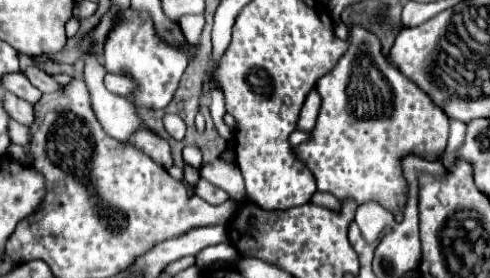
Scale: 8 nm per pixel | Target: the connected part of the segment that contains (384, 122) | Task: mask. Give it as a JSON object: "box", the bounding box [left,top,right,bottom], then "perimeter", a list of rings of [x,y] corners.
{"box":[295,28,449,216],"perimeter":[[[353,28],[349,40],[351,46],[339,64],[315,86],[321,96],[319,118],[309,134],[309,140],[295,146],[295,154],[315,176],[317,190],[329,192],[339,200],[355,200],[357,206],[377,200],[377,204],[383,204],[393,212],[393,216],[403,216],[403,208],[407,204],[407,180],[403,178],[401,162],[409,154],[433,162],[439,160],[449,138],[449,118],[425,92],[421,92],[393,64],[387,62],[375,34],[363,28]]]}

